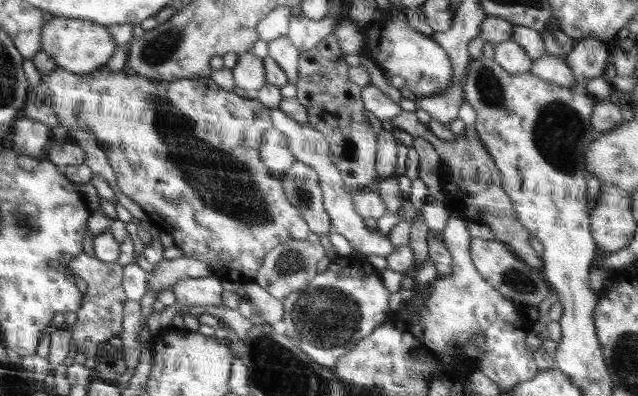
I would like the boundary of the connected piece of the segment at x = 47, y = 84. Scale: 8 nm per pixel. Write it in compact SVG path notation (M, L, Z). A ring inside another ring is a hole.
M57 67L55 71L42 76L39 86L36 88L31 87L28 90L26 104L19 115L17 115L17 119L19 117L36 119L51 128L58 125L68 129L80 129L95 135L97 142L101 145L101 149L106 153L109 165L115 172L119 191L123 195L127 195L131 201L138 203L143 211L151 217L151 222L162 233L168 233L175 239L175 246L183 251L183 256L195 258L209 264L213 275L217 275L221 281L238 281L247 284L256 275L268 251L289 240L305 240L310 232L307 222L303 219L299 209L287 199L280 180L261 161L259 148L263 144L263 134L269 128L274 127L269 110L260 101L257 101L254 96L244 98L235 94L233 90L227 91L219 87L210 76L168 82L146 78L144 75L135 72L130 72L129 74L122 71L116 72L108 67L101 67L88 74L74 74Z

